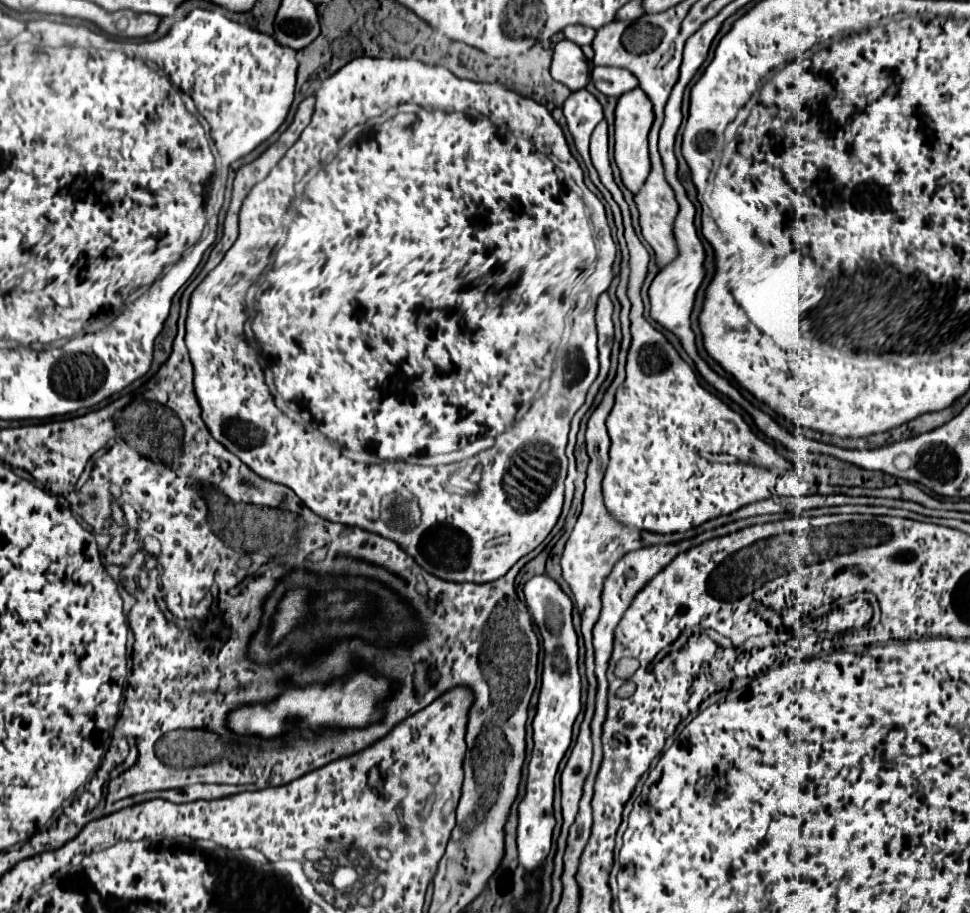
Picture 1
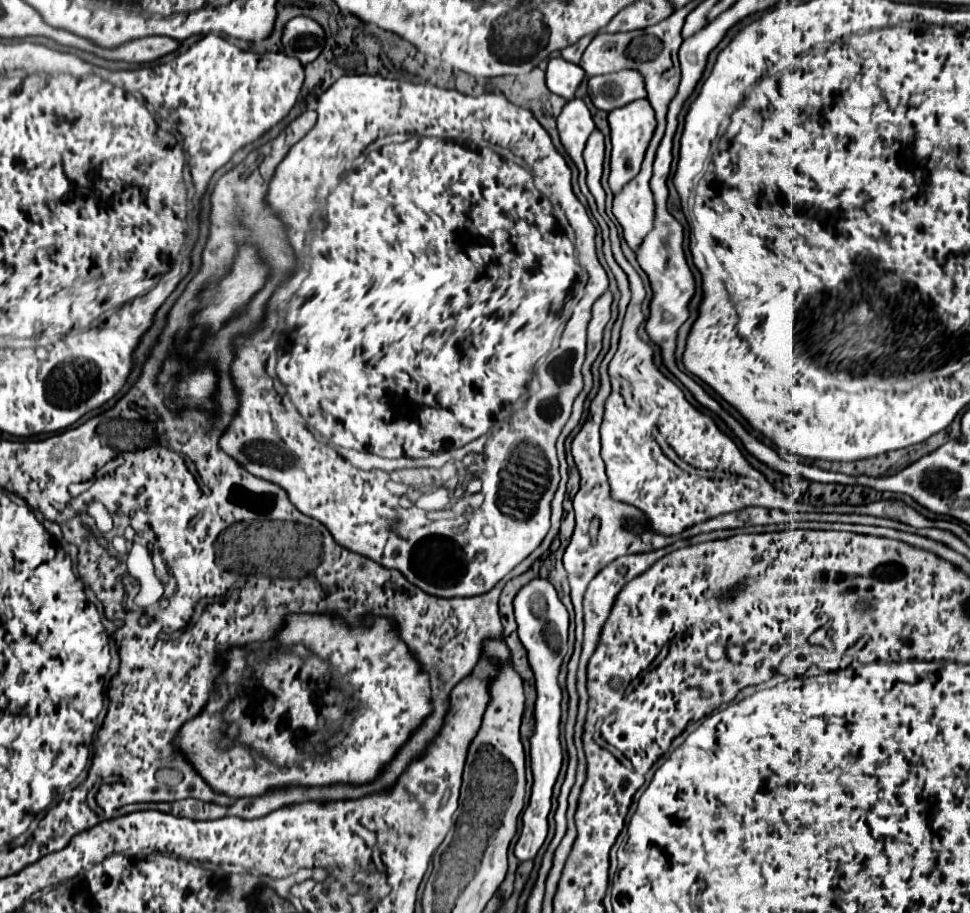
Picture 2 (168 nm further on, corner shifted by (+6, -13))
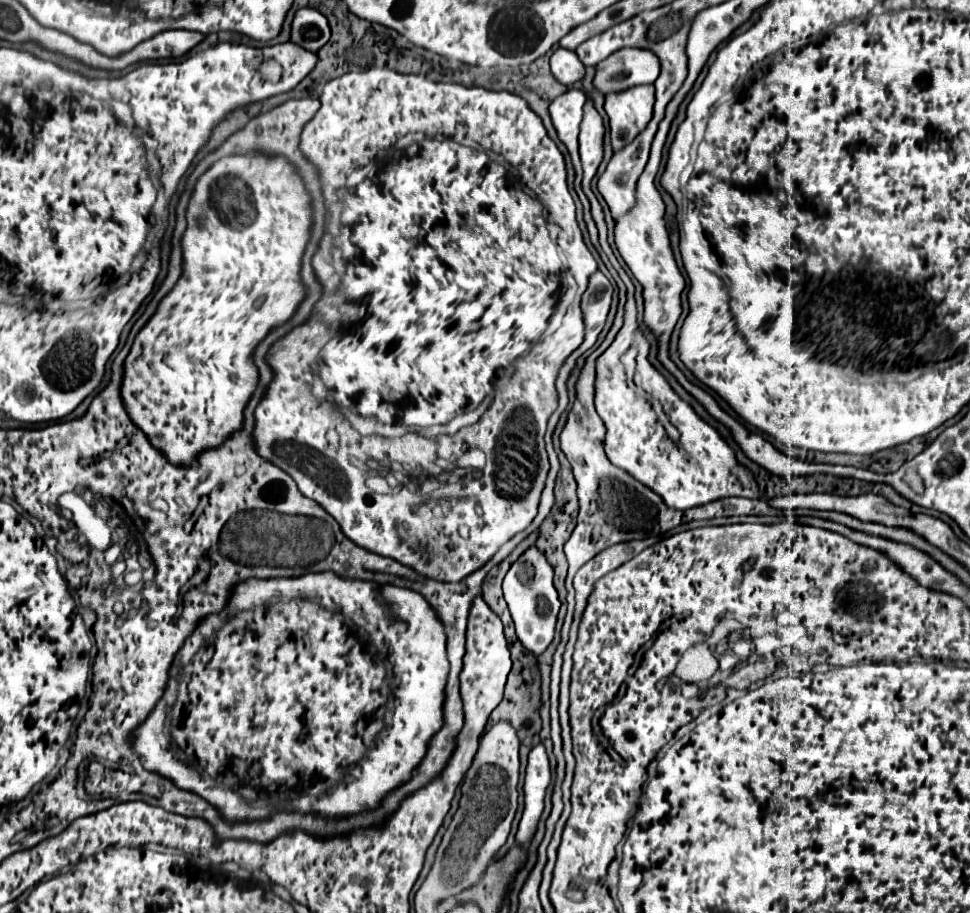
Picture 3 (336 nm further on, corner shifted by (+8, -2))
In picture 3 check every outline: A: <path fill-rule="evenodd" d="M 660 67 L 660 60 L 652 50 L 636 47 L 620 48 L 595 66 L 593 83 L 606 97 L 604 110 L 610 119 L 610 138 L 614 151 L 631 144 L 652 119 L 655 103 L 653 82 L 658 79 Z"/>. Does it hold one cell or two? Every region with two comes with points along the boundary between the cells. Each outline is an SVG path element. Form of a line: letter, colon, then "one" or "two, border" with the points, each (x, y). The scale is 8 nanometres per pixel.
A: two, border (652, 84), (635, 85), (604, 94)

